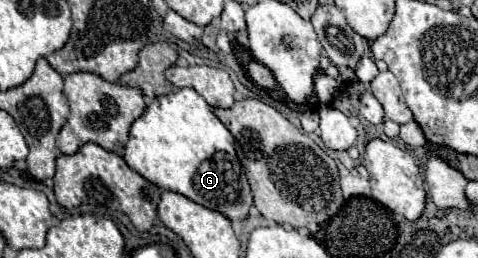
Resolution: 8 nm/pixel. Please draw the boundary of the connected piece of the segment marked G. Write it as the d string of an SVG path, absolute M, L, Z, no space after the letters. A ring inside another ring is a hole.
M183 87L171 95L153 99L153 103L147 105L145 113L133 121L123 159L133 171L143 175L147 181L155 183L157 187L181 193L181 195L189 197L191 201L195 201L203 207L215 209L215 211L227 215L231 221L235 221L235 219L243 219L247 215L249 207L253 205L253 197L251 197L249 183L241 169L233 143L235 143L233 135L215 117L213 107L207 105L207 101L195 89Z

